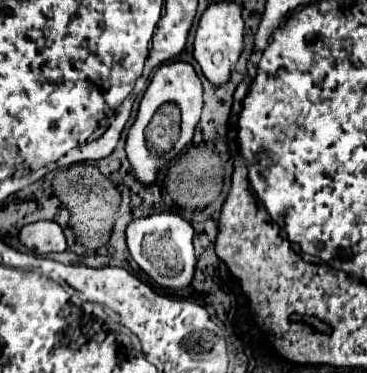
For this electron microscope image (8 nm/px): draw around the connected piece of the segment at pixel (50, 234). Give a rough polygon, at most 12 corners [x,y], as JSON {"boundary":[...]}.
{"boundary":[[45,220],[23,226],[21,242],[43,256],[67,248],[61,226]]}

